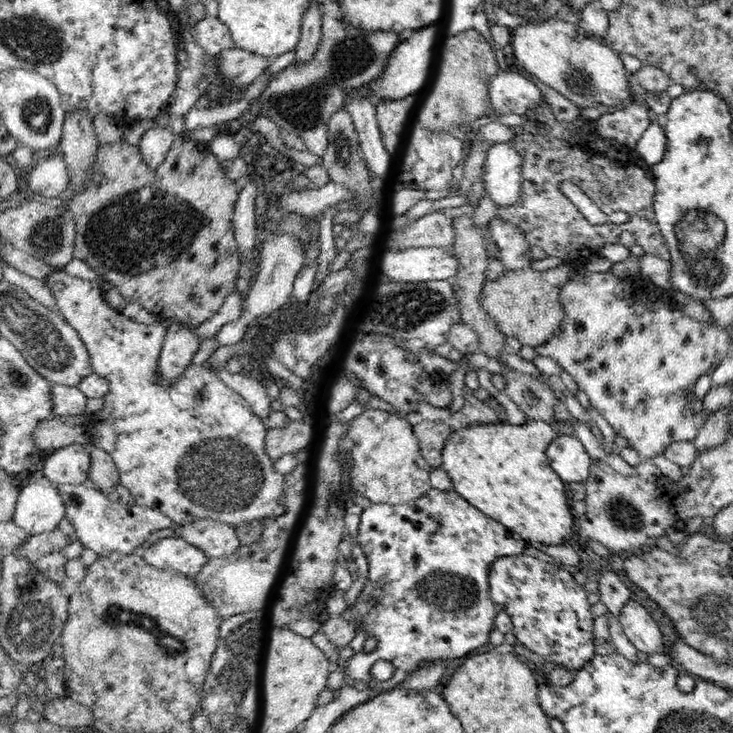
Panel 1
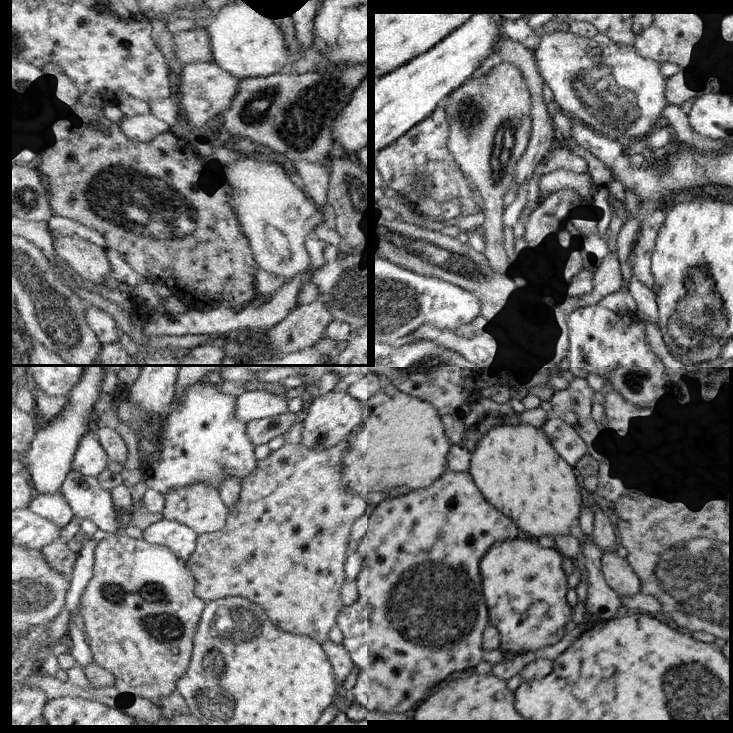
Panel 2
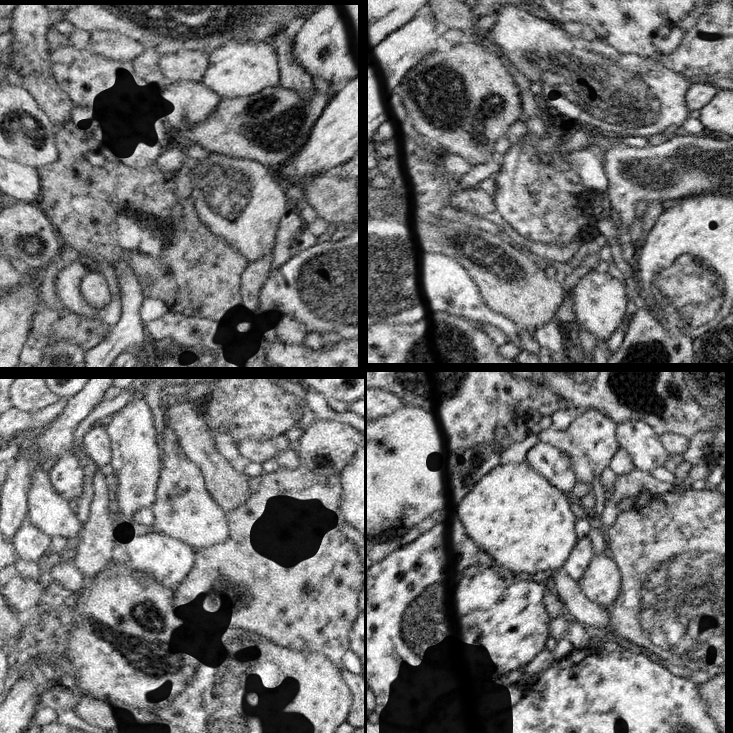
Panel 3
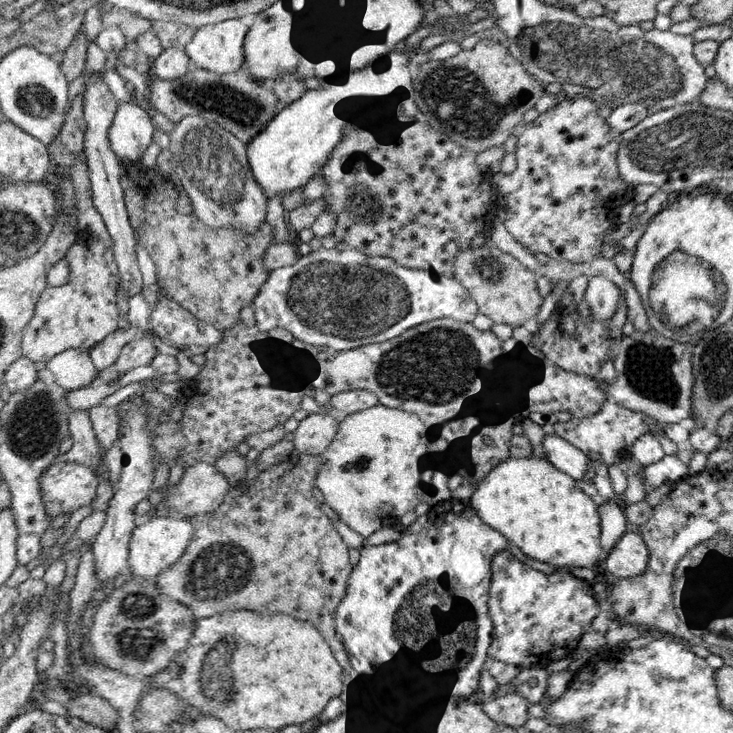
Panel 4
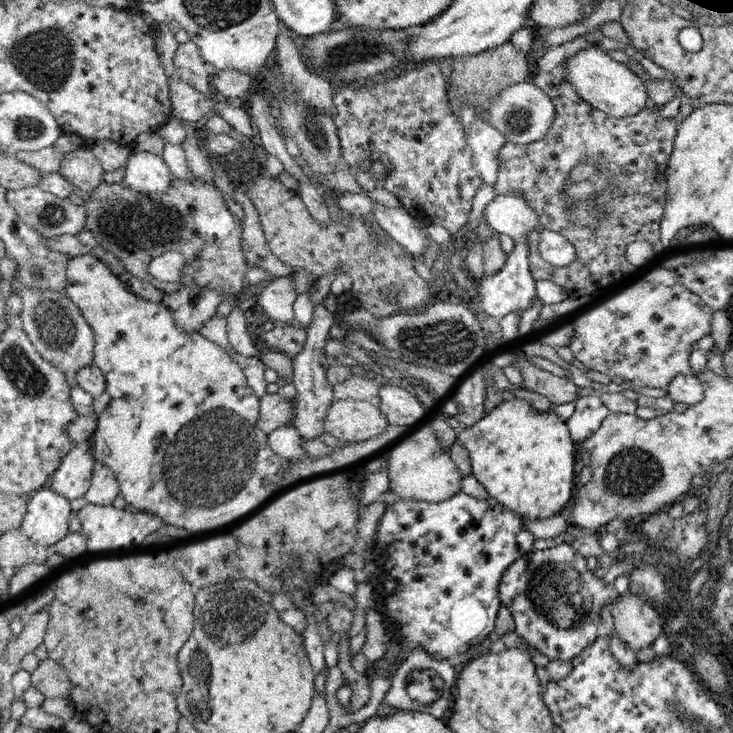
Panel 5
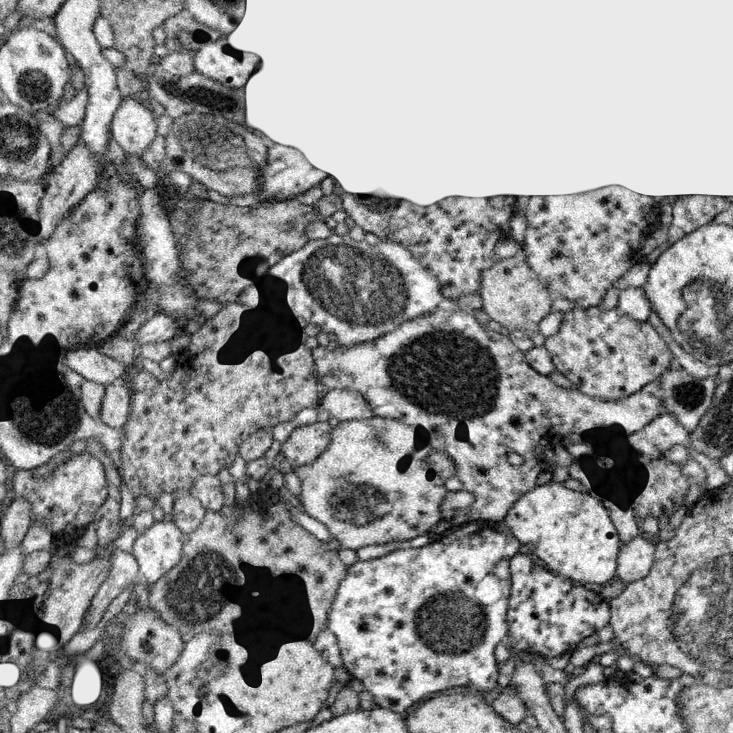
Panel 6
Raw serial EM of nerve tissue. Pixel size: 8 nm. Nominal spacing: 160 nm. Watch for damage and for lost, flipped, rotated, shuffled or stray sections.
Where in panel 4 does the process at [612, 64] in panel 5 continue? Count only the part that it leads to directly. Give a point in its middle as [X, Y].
[593, 58]

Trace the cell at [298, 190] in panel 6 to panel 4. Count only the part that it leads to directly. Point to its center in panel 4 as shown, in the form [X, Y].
[297, 145]

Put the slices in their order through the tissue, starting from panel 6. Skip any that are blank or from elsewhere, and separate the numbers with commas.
6, 4, 3, 2, 1, 5

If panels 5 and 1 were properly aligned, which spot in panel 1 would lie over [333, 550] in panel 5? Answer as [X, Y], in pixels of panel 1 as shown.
[325, 563]

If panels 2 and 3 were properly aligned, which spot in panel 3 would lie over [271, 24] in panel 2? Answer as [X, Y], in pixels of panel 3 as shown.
[269, 37]

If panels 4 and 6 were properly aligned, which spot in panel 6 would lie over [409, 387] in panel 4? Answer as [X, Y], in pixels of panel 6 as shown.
[418, 394]

